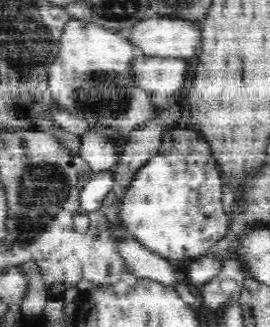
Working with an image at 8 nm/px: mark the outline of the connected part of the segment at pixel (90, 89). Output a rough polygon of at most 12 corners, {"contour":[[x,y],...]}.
{"contour":[[64,28],[54,100],[100,130],[158,118],[130,33]]}

